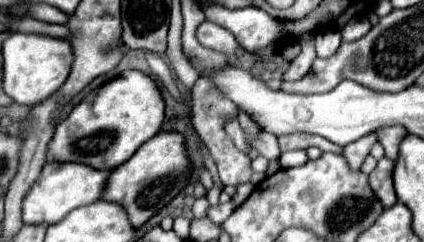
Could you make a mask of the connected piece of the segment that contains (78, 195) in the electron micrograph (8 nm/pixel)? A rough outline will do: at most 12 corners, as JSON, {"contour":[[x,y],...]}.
{"contour":[[44,165],[22,205],[26,225],[58,223],[102,197],[110,171]]}

